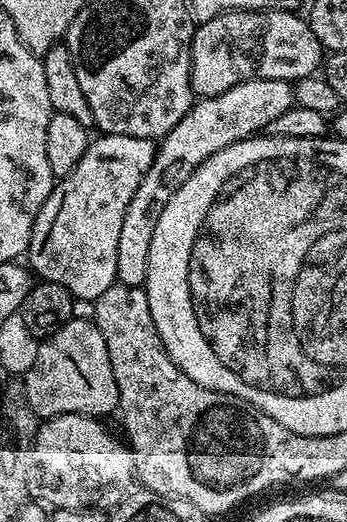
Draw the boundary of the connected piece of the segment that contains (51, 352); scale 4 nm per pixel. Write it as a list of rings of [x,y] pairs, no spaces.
[[[90,318],[69,320],[64,327],[45,337],[38,345],[31,368],[25,372],[24,383],[30,409],[38,418],[64,414],[106,418],[118,407],[116,378],[112,374],[108,346],[104,346],[104,334],[100,334]]]

